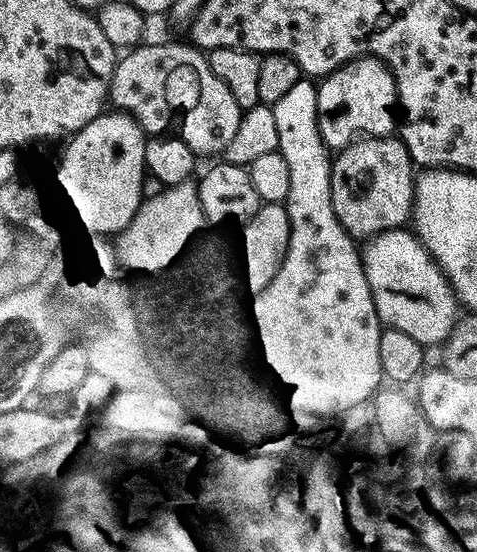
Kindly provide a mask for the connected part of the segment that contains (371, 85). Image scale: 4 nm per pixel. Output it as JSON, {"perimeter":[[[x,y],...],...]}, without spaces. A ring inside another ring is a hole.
{"perimeter":[[[358,56],[320,79],[317,86],[317,123],[321,139],[330,151],[336,152],[362,136],[383,138],[392,135],[393,125],[399,122],[395,113],[397,105],[397,85],[388,66],[379,58]]]}

